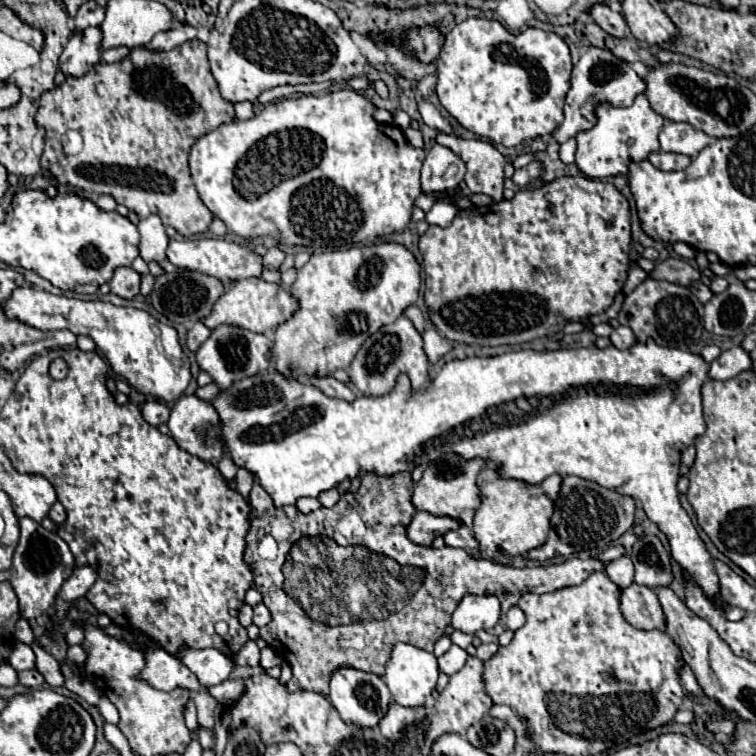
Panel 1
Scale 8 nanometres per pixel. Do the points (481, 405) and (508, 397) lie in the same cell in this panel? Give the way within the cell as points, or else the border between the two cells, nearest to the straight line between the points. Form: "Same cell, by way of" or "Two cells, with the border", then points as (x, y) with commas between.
Same cell, by way of (492, 395)

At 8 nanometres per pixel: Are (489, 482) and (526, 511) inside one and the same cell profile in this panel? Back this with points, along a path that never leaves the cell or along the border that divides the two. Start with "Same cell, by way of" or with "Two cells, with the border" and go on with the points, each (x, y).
Same cell, by way of (503, 507)

